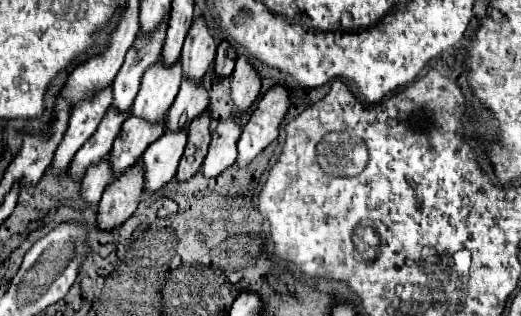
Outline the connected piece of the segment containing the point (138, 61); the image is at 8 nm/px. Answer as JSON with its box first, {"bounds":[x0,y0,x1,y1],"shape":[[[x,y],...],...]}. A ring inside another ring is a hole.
{"bounds":[112,18,168,112],"shape":[[[168,18],[158,28],[158,34],[154,34],[154,38],[150,38],[150,42],[146,42],[146,46],[142,46],[142,50],[134,50],[134,46],[138,46],[138,40],[128,50],[126,60],[112,82],[112,88],[114,88],[114,102],[112,104],[120,112],[130,110],[130,106],[138,94],[142,74],[146,72],[148,66],[152,66],[160,60],[162,42],[166,38],[166,26],[168,26]]]}

